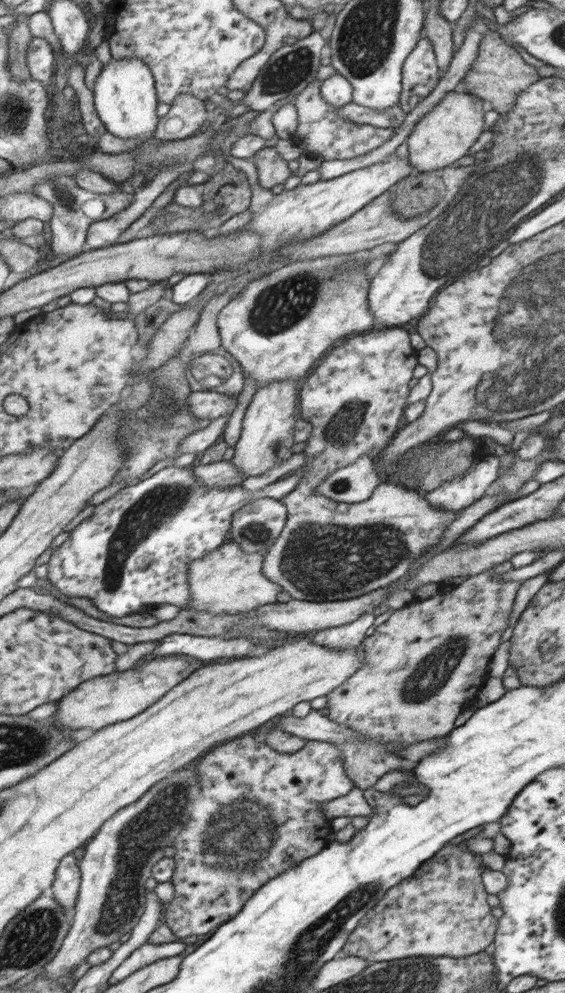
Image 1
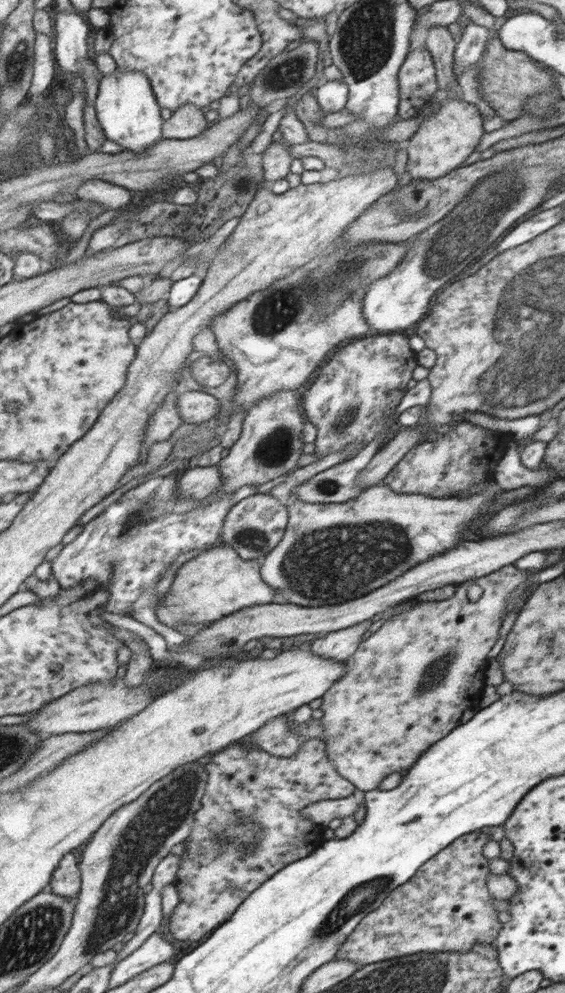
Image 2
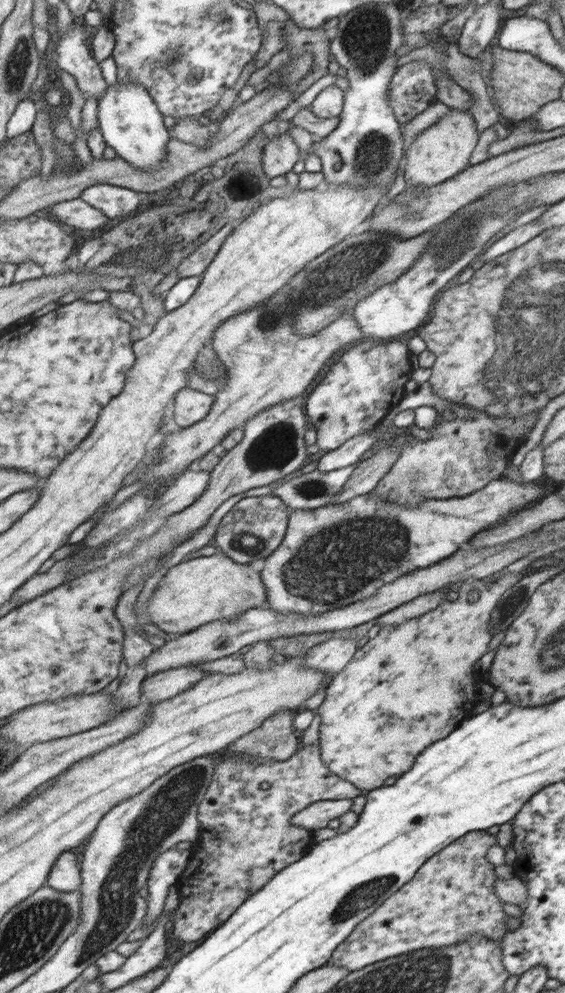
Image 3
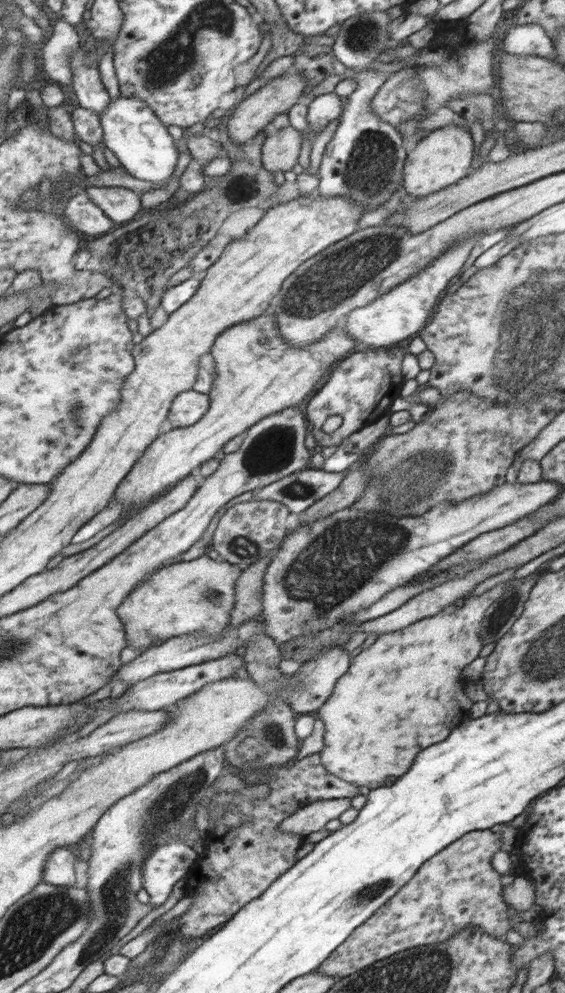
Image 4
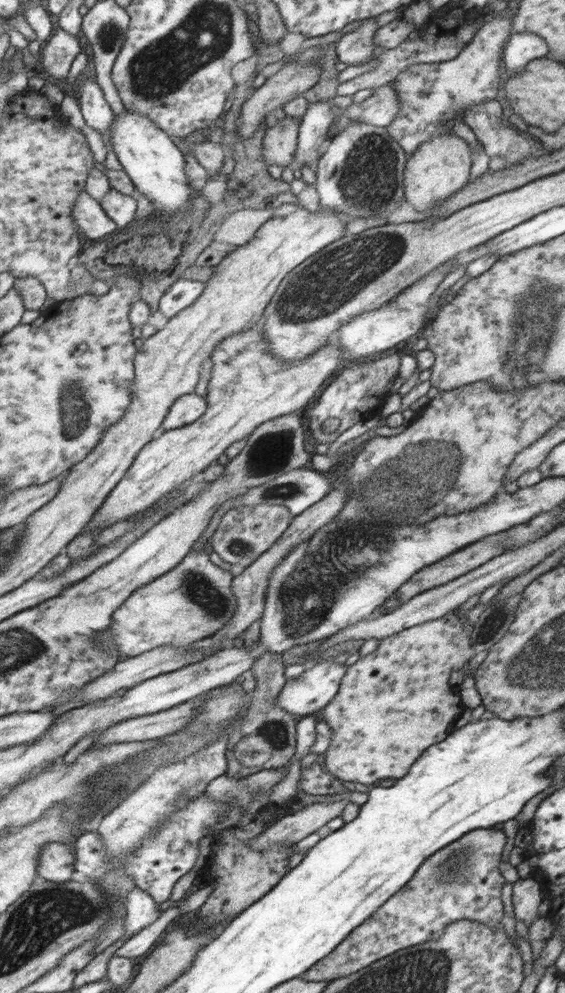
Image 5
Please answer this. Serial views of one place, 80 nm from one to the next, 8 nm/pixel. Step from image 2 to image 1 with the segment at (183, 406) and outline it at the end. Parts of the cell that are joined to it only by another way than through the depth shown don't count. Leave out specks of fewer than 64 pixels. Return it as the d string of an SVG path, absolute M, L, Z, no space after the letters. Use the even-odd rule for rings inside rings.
M211 390L191 392L188 408L198 419L210 420L231 415L238 408L238 398L227 397Z

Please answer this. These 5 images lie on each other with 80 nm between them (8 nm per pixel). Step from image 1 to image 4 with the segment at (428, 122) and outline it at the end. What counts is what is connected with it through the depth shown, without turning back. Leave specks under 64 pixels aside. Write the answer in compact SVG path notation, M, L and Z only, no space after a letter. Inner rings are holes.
M449 124L430 132L408 155L403 166L403 187L411 198L422 198L448 188L468 176L472 171L474 141L469 128Z

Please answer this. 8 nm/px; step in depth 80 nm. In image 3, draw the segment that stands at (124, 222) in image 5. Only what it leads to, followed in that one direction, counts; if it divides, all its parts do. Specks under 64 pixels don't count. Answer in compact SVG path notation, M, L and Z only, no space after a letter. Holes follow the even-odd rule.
M114 185L90 186L79 197L93 208L100 210L110 220L115 218L120 221L128 214L134 215L140 206L140 196L136 191L117 188Z

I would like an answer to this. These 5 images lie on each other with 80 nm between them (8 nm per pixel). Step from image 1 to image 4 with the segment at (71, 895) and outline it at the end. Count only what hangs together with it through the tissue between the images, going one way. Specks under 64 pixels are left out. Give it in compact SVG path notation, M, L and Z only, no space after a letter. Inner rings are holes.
M57 848L50 854L42 878L54 886L76 886L74 876L76 856L66 848Z

